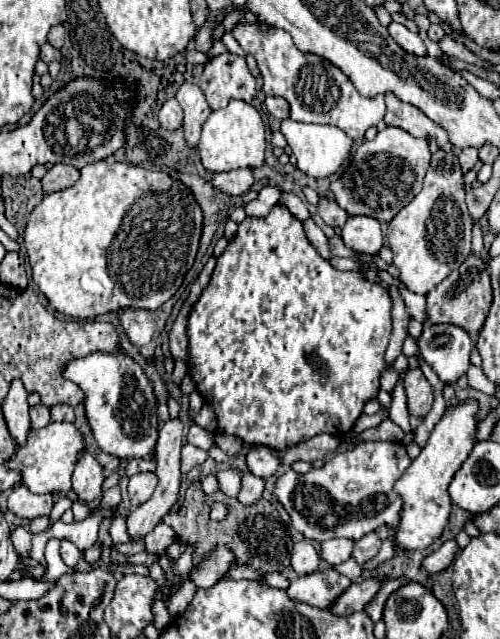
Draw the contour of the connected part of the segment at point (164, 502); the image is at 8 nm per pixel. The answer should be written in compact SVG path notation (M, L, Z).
M169 419L167 423L161 425L159 429L159 441L157 441L157 447L155 447L155 459L157 459L157 469L155 469L155 475L159 479L159 485L153 493L153 497L139 505L135 511L131 511L127 515L127 531L131 535L131 539L141 539L145 537L159 521L165 513L169 513L169 509L175 505L177 497L179 497L179 483L181 483L181 471L179 471L179 465L181 465L181 445L183 445L183 423L179 419Z

